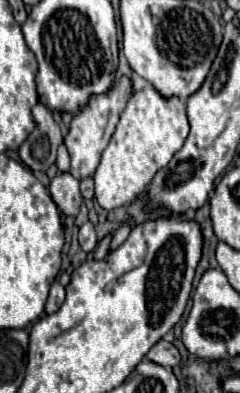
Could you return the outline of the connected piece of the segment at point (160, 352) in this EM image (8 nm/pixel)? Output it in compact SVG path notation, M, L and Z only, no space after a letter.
M160 340L150 348L146 358L160 364L160 366L164 366L164 368L172 368L172 366L176 366L180 362L180 352L176 350L176 346L172 342Z

